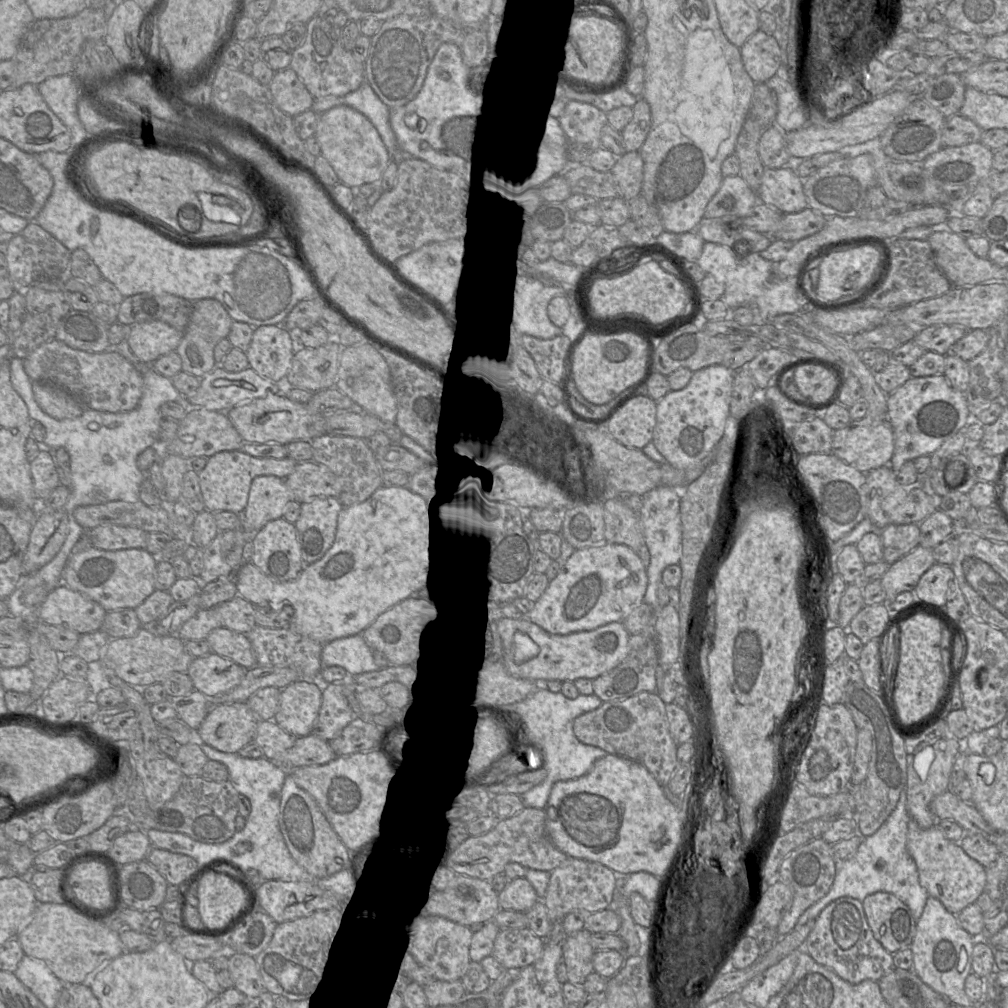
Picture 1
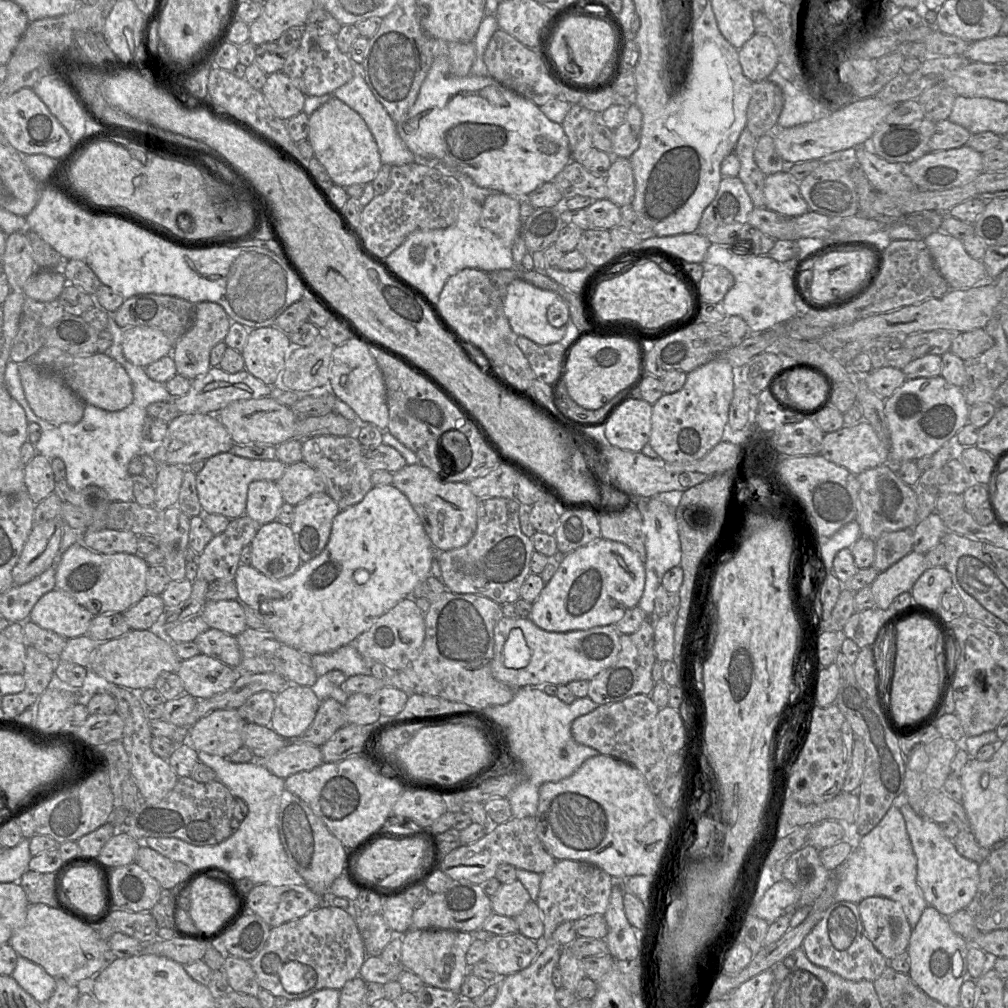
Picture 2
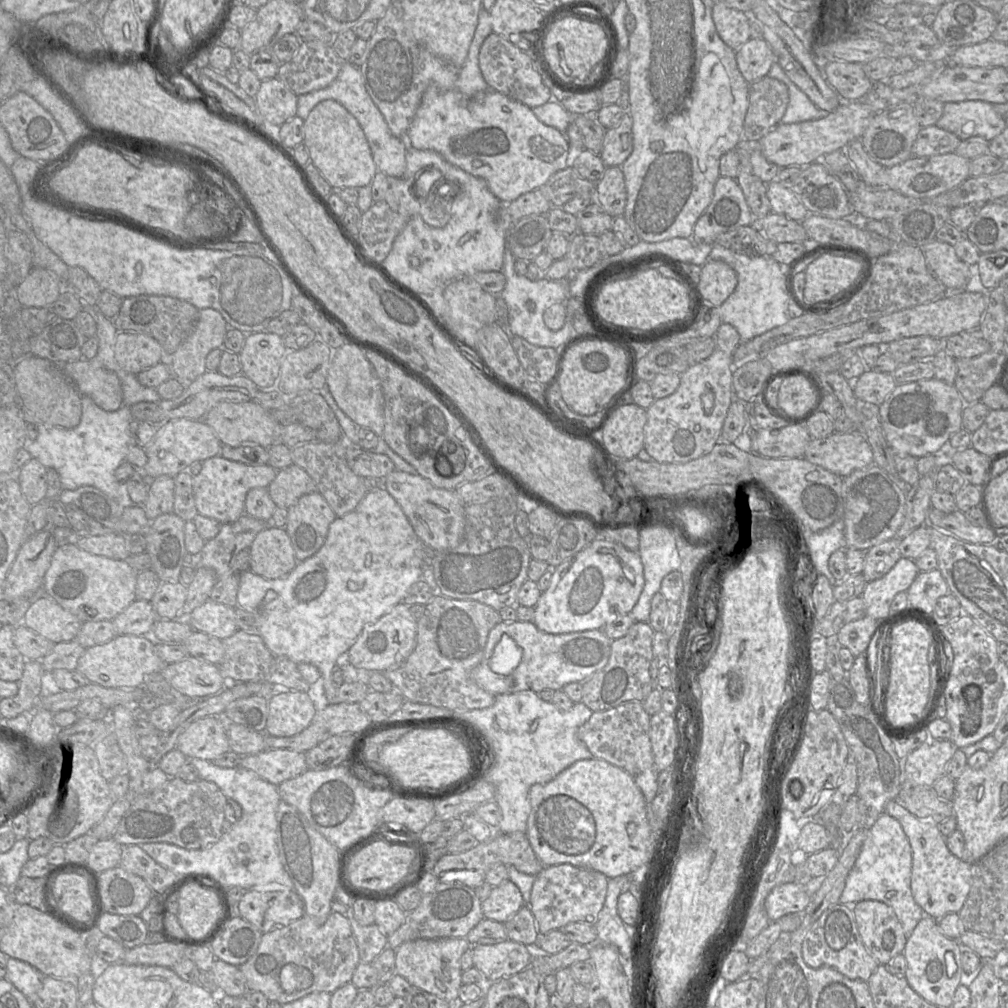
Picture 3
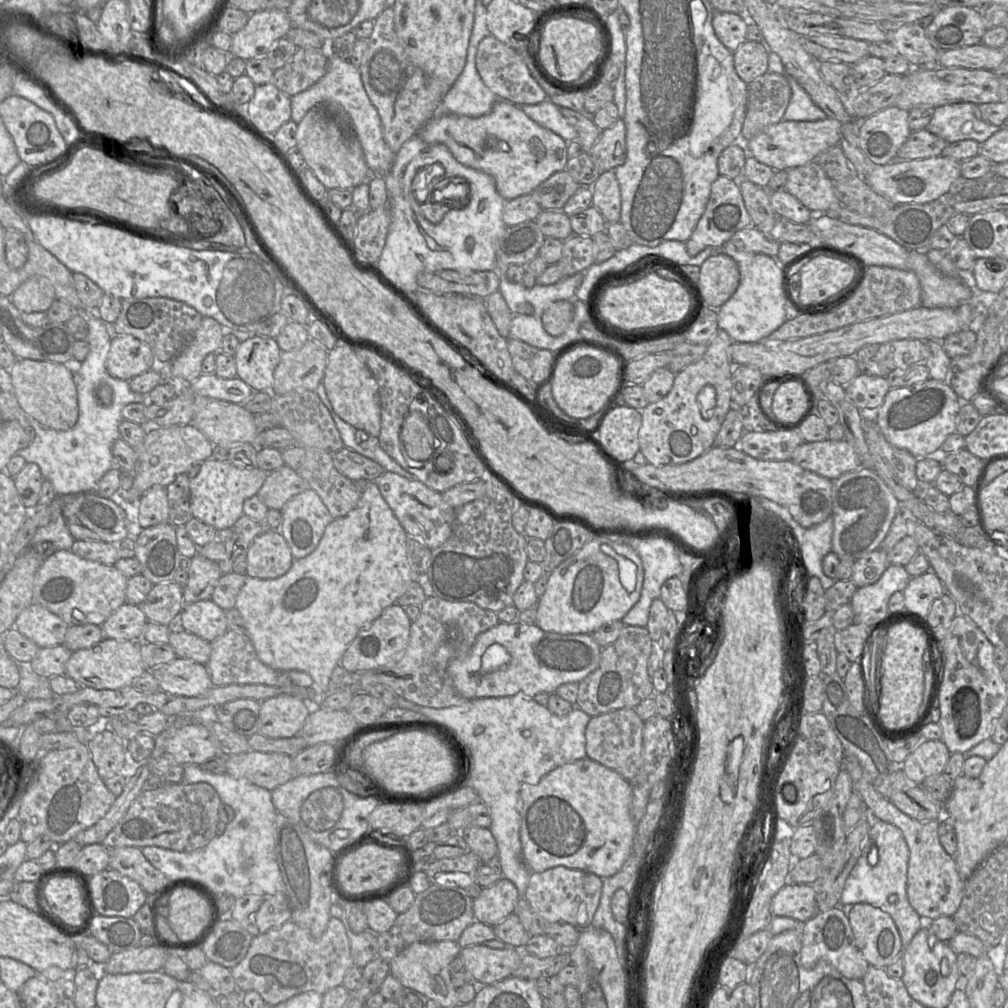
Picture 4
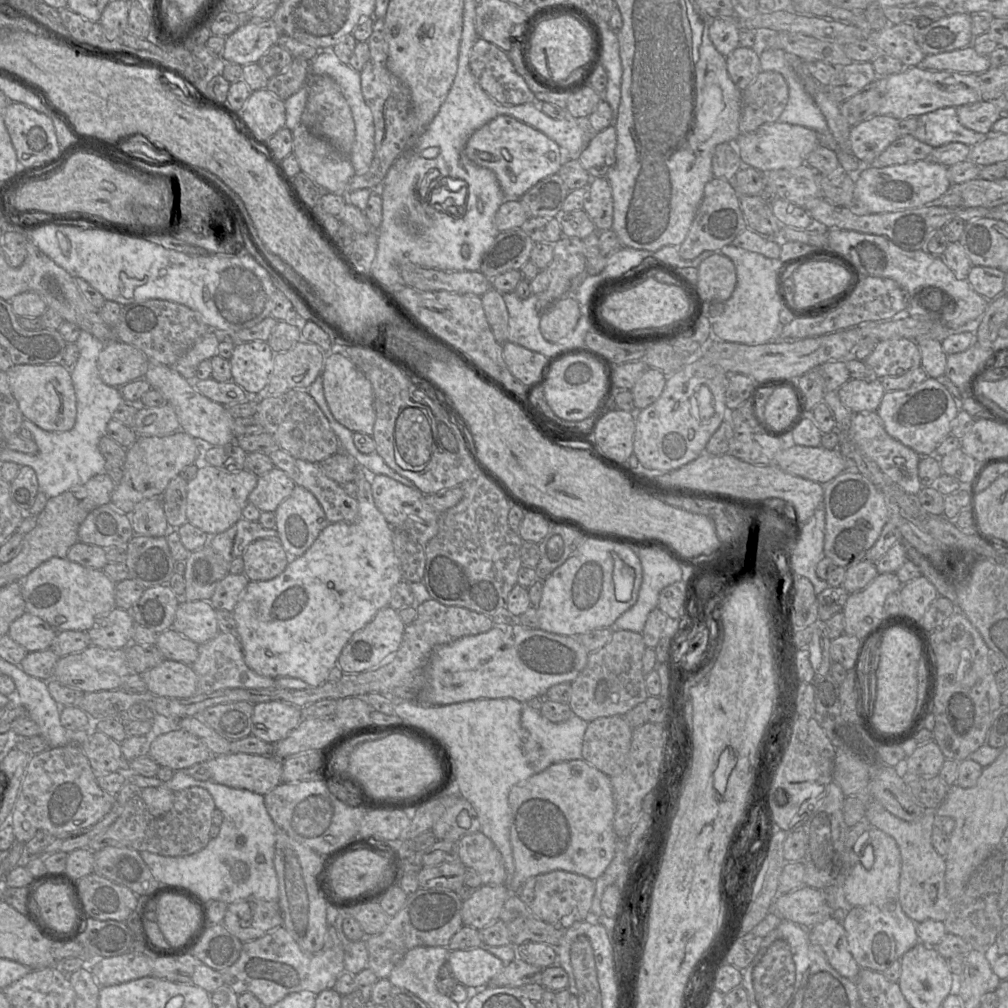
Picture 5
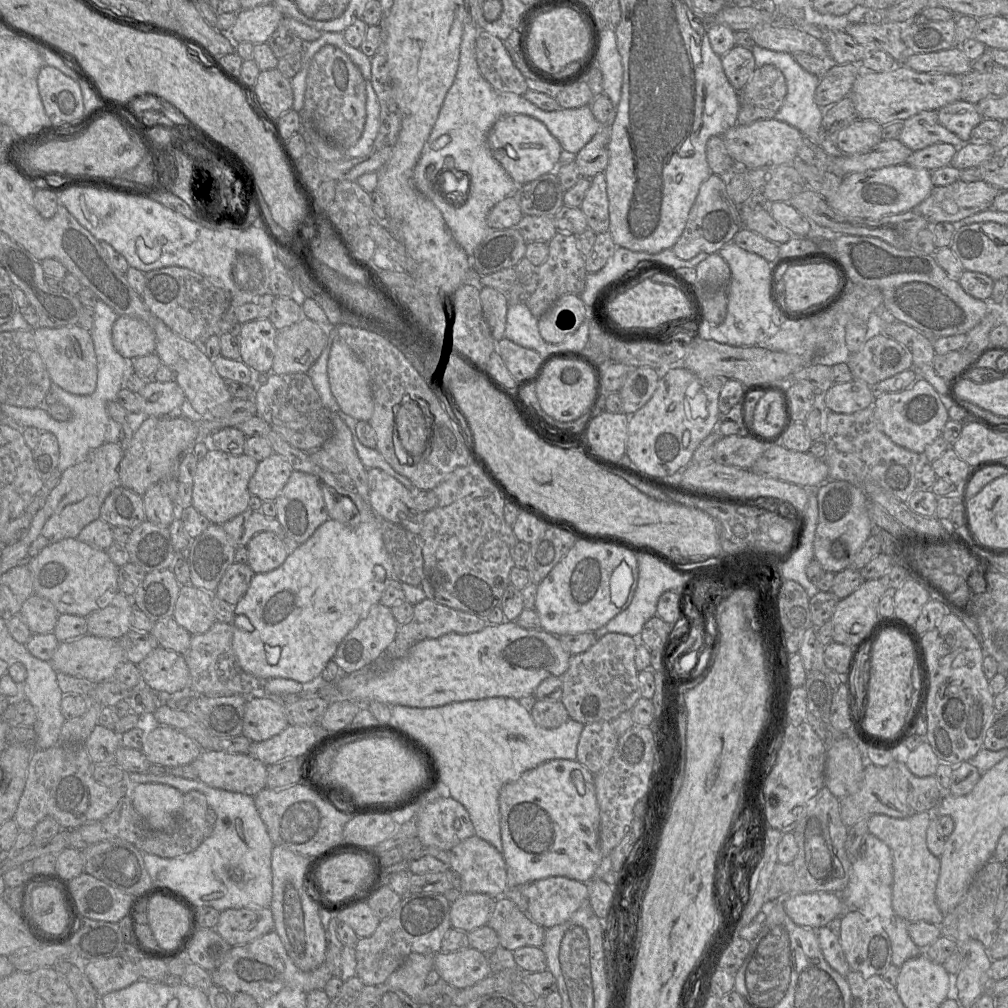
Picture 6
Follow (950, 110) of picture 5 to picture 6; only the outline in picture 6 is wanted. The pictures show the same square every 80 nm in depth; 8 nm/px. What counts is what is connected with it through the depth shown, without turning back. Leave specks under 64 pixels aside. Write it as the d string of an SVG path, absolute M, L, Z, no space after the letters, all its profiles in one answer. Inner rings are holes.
M922 111L904 120L898 140L912 151L937 143L951 144L959 151L969 143L939 123L938 111Z

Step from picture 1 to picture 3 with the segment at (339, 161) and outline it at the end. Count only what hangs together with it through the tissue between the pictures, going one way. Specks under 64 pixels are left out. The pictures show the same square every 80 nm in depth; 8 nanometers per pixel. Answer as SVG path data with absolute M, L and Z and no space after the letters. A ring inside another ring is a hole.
M324 100L318 103L304 120L304 141L310 161L333 189L371 185L377 173L372 152L357 119L339 102Z

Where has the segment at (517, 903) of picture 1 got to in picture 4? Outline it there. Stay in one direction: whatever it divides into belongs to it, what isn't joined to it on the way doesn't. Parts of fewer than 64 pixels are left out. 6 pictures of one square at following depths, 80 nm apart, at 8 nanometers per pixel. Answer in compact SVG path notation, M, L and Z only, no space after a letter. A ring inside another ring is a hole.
M502 877L491 886L483 888L480 895L473 899L473 914L475 921L493 927L514 912L518 900L519 893L517 888L511 881Z

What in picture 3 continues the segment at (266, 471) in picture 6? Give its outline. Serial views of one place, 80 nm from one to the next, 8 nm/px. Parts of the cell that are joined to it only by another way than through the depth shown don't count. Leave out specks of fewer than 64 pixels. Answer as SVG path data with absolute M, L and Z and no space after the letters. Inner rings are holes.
M292 463L277 471L275 479L267 487L277 507L288 509L302 496L317 491L314 480L299 466Z

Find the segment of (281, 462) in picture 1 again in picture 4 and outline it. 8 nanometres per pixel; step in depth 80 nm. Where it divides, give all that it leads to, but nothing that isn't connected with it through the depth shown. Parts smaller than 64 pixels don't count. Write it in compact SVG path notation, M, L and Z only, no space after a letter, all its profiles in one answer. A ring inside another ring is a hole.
M213 458L203 461L199 473L189 482L193 517L217 530L231 527L244 514L244 502L257 494L268 473L257 467L243 469Z

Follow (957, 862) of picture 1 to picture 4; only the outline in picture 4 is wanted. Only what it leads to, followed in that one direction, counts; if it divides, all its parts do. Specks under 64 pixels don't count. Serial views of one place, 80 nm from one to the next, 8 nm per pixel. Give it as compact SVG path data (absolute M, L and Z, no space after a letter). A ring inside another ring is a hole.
M844 750L842 769L849 773L853 792L861 797L870 816L899 828L908 845L907 896L910 905L923 918L952 917L960 907L966 881L961 879L954 857L945 851L939 841L939 820L917 821L909 817L875 789L856 760L847 759Z

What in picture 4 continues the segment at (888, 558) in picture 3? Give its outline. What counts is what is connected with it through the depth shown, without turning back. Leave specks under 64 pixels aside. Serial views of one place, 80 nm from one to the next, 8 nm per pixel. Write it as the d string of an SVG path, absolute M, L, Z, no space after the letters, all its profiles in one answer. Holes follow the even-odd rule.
M876 549L855 560L851 580L858 588L875 583L890 566L888 552Z

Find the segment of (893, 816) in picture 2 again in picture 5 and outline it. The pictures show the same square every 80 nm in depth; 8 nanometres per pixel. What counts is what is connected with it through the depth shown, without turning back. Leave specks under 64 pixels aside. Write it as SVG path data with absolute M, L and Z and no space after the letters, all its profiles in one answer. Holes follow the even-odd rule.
M870 828L868 844L871 844L875 856L874 864L866 869L859 861L847 876L843 885L843 894L847 903L854 906L875 906L883 914L883 920L890 927L896 944L896 958L902 956L919 941L917 923L908 917L899 902L899 878L901 870L901 855L896 841L877 828Z

